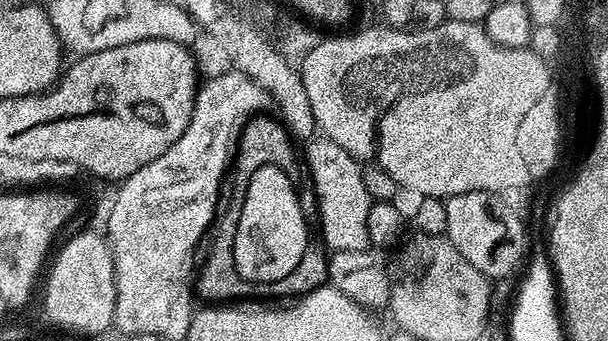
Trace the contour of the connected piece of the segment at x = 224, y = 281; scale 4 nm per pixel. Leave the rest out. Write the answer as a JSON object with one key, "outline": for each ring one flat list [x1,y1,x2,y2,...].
{"outline":[[312,191,300,193,300,206,304,212,304,218,308,224,308,232,312,234,308,238,308,246,298,263,294,273,286,275,286,279,278,279,270,283,253,283,244,280,244,276,232,277,232,267,234,263,234,245,228,245,224,241,224,233,220,233,220,221,228,221,229,210,233,210,232,205,236,205,236,197,228,197,228,201,223,201,221,197,216,200,216,215,212,219,210,226,210,236,208,241,208,254,204,257,204,262,199,262,198,272,194,277,194,293,200,297,204,303,232,303,235,297,264,297,271,299,276,296,294,295,303,297,305,293,313,293,315,289,321,288,328,281,328,258,329,250,324,244,324,240,319,234,320,230,320,205,316,194]]}

